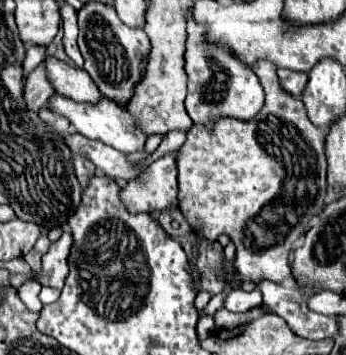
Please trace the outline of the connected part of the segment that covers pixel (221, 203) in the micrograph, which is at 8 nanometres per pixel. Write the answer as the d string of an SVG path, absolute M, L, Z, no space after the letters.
M259 60L253 66L265 92L265 104L255 120L235 120L223 118L215 120L213 128L203 128L195 124L187 142L179 150L179 208L191 228L203 228L203 236L215 240L219 234L229 234L237 246L235 266L245 280L273 280L283 286L291 286L289 254L299 242L303 228L313 216L323 208L323 198L327 192L327 160L325 160L325 132L313 126L307 118L305 106L299 98L287 96L281 90L277 68L269 60Z

